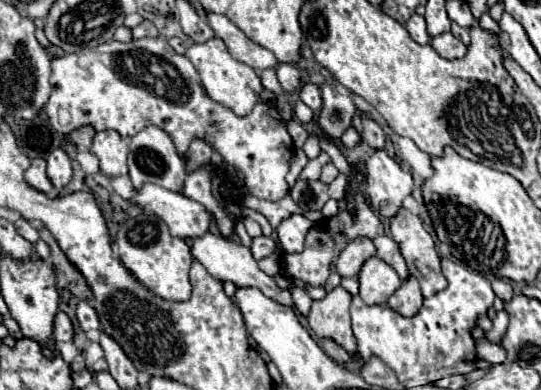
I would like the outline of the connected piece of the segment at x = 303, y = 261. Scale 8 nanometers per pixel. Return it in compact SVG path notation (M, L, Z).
M359 173L357 177L353 177L351 181L351 189L355 193L355 201L357 201L357 215L351 217L347 211L345 211L345 201L339 203L341 211L339 215L331 217L331 219L321 219L307 235L307 241L305 241L305 249L301 253L295 253L295 255L283 255L281 259L281 265L283 265L283 275L289 277L289 279L301 279L303 283L311 283L313 287L317 285L325 285L327 277L329 277L329 269L331 269L331 263L335 261L335 257L341 253L341 249L353 241L355 237L359 235L365 235L369 239L377 237L377 235L383 235L383 225L379 221L379 217L375 215L375 211L365 203L361 191L359 191L359 183L361 183L363 175Z

